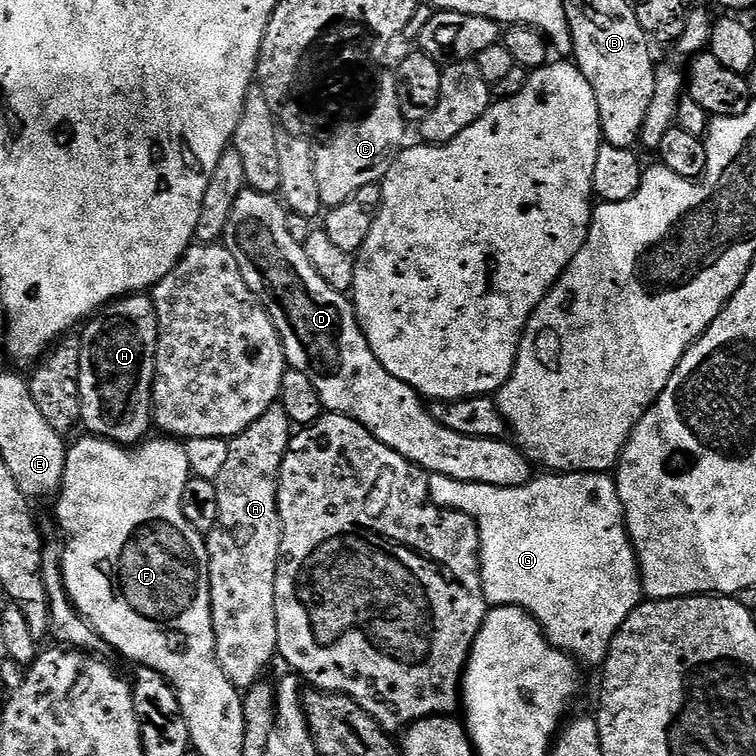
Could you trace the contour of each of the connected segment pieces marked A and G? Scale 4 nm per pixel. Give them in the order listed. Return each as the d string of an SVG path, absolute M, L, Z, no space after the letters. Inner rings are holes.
M274 406L262 414L246 430L242 430L237 436L228 440L229 456L222 469L222 474L218 474L216 479L216 489L218 490L218 522L206 533L208 541L208 569L210 570L210 610L212 611L212 625L214 626L214 638L216 639L216 660L220 663L220 668L232 679L232 683L237 689L246 690L250 685L257 683L260 676L268 668L268 663L277 659L278 653L276 643L278 642L278 622L276 621L276 611L274 610L274 582L278 574L278 562L280 561L280 551L282 550L282 522L280 521L280 511L278 510L278 482L280 481L280 471L282 462L286 458L288 443L294 435L294 425L292 419L288 417L288 411L283 406Z
M433 475L428 482L430 499L439 504L441 508L450 508L458 512L464 512L475 520L480 528L480 572L484 578L484 597L489 605L517 604L532 612L543 624L549 639L557 647L564 648L574 656L583 660L589 660L596 666L603 665L608 657L608 648L612 645L612 639L618 634L622 622L630 618L644 596L644 581L640 573L640 562L632 543L632 537L628 532L628 522L624 514L624 503L620 500L620 494L616 489L615 479L608 476L552 476L544 484L544 492L528 492L527 487L503 488L502 486L490 486L489 484L467 484L465 480L455 480L449 476Z

